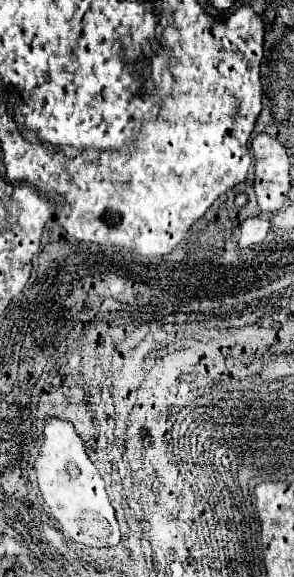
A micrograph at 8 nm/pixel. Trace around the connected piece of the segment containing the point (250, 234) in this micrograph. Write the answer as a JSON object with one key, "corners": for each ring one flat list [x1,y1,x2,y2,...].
{"corners":[[260,217,246,219,240,227,240,241,238,241,240,247,246,249,246,247,262,243,268,229,270,229,270,221,266,221,266,219,260,219]]}

